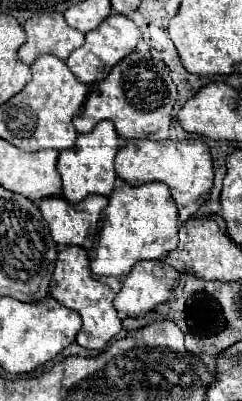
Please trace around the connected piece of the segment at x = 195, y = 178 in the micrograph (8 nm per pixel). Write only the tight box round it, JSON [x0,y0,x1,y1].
[116,139,212,221]

